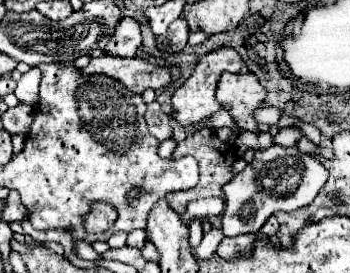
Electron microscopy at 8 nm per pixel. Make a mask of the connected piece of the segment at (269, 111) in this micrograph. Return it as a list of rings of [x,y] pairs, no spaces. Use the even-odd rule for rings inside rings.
[[[261,106],[254,112],[254,118],[258,124],[272,125],[272,123],[278,123],[280,117],[282,117],[282,111],[271,106]]]

